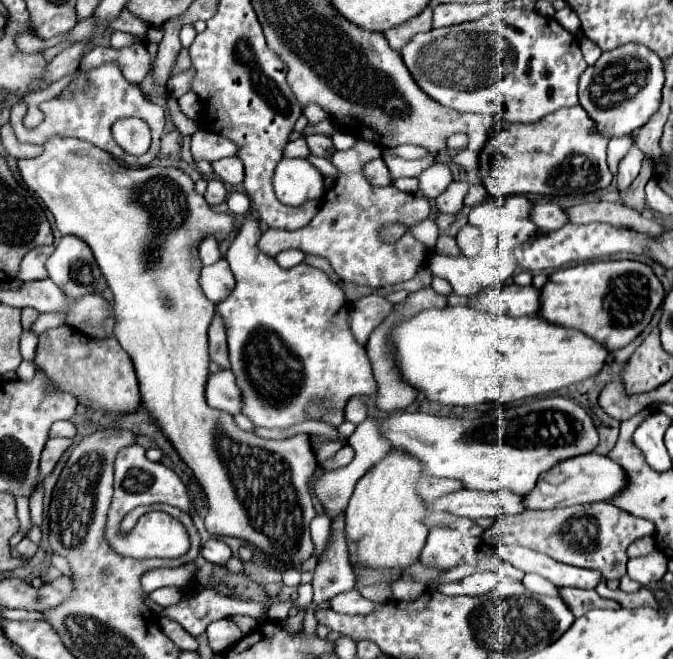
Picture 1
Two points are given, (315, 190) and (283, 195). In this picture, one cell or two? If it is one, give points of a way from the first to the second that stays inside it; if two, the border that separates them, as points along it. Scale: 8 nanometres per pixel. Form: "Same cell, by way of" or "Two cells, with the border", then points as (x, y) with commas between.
Same cell, by way of (306, 181)

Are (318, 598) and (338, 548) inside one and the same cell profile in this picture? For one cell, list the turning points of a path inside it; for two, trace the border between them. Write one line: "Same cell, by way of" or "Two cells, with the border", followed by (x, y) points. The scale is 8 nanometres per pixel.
Same cell, by way of (340, 585)

